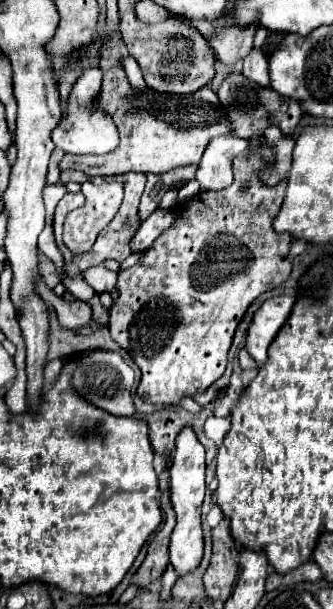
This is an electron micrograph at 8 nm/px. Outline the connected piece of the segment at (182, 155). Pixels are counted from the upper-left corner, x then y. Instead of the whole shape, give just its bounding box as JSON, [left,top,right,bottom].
[60,69,232,177]

